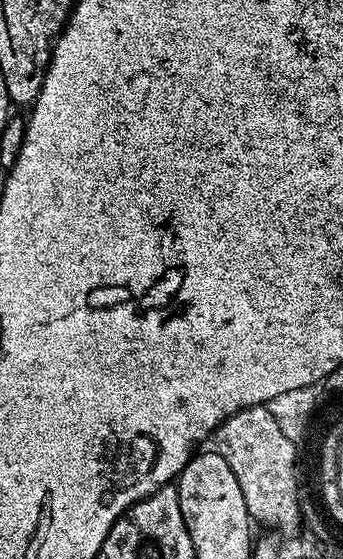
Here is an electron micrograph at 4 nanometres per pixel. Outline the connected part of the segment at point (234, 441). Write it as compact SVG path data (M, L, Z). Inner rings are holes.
M255 405L238 411L224 420L214 434L214 452L230 463L230 471L242 487L242 499L246 499L248 514L253 522L277 529L280 533L295 534L296 490L292 474L292 447L286 440L286 431L271 414L268 405Z

